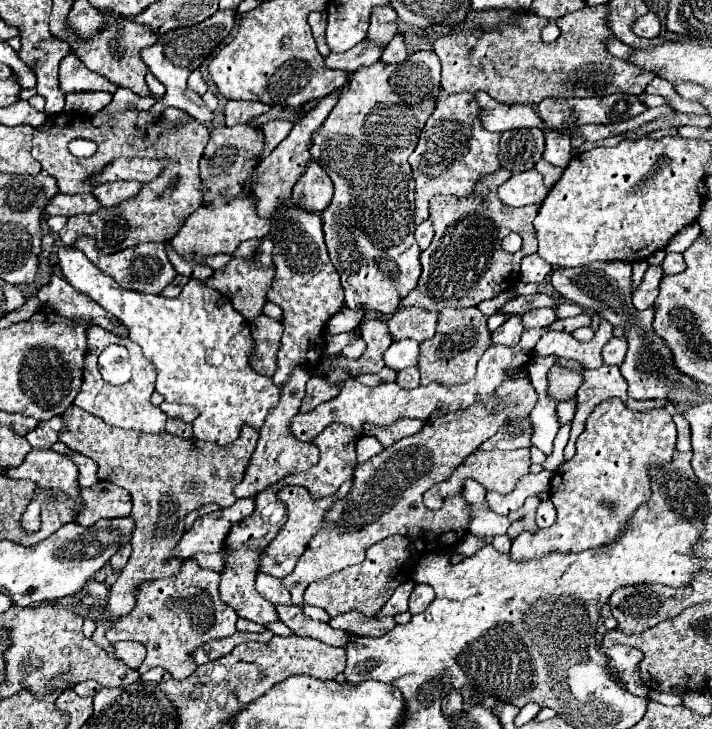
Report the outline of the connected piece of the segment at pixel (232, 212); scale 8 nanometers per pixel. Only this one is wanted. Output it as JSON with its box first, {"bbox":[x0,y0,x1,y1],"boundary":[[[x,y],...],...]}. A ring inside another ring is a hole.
{"bbox":[170,196,270,264],"boundary":[[[218,196],[212,204],[200,206],[194,214],[190,214],[182,230],[172,238],[170,244],[180,256],[202,264],[200,258],[222,254],[222,252],[232,254],[240,242],[250,238],[264,238],[268,230],[270,230],[270,222],[256,216],[256,210],[250,198],[236,198],[228,204],[224,202],[222,196]]]}

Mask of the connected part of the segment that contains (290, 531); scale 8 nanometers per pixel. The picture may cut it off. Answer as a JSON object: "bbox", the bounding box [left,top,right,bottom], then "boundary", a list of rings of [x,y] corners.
{"bbox":[260,482,352,578],"boundary":[[[352,482],[342,484],[342,488],[334,496],[330,496],[326,500],[314,500],[314,498],[310,498],[310,494],[306,492],[306,488],[302,488],[302,486],[286,486],[286,488],[280,489],[277,496],[286,504],[288,509],[288,522],[280,530],[280,534],[268,544],[268,548],[264,550],[264,554],[260,556],[260,568],[264,568],[266,572],[270,572],[276,578],[288,576],[294,570],[294,566],[296,566],[298,558],[302,556],[302,552],[306,550],[306,546],[308,546],[310,538],[314,536],[314,532],[318,532],[322,528],[322,518],[324,518],[326,510],[336,500],[340,500],[342,496],[346,496],[346,492],[350,490],[350,486],[352,486]]]}

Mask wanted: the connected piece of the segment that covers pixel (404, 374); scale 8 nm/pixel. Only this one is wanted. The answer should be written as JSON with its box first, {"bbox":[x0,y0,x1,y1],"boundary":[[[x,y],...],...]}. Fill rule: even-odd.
{"bbox":[396,366,420,388],"boundary":[[[414,366],[414,368],[404,368],[402,372],[398,372],[398,376],[396,376],[396,382],[398,382],[398,386],[402,386],[402,388],[416,388],[420,382],[420,374],[418,374],[418,368]]]}

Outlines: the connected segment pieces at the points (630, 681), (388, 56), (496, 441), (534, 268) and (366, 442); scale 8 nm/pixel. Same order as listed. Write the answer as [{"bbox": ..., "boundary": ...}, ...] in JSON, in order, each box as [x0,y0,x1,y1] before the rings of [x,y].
[{"bbox":[598,642,648,696],"boundary":[[[598,642],[598,646],[600,646],[600,650],[606,652],[612,668],[616,668],[616,672],[620,674],[620,682],[624,684],[624,688],[634,696],[648,696],[648,688],[642,682],[640,672],[638,672],[638,664],[642,660],[642,650],[630,648],[630,646],[604,648],[600,642]]]},{"bbox":[382,34,406,64],"boundary":[[[396,34],[392,38],[392,42],[386,46],[386,50],[382,54],[382,62],[384,64],[398,64],[398,62],[404,62],[404,58],[406,58],[404,40],[402,40],[402,34]]]},{"bbox":[482,418,532,450],"boundary":[[[518,418],[506,422],[486,444],[482,444],[482,450],[516,450],[516,448],[530,448],[532,442],[532,424],[528,418]]]},{"bbox":[520,254,552,284],"boundary":[[[538,254],[522,258],[522,268],[520,268],[520,280],[522,282],[536,282],[538,284],[550,272],[552,272],[552,266],[546,260],[542,260]]]},{"bbox":[356,436,382,462],"boundary":[[[360,436],[356,442],[356,452],[358,452],[358,462],[366,462],[372,456],[376,456],[382,450],[382,444],[372,438],[372,436]]]}]

